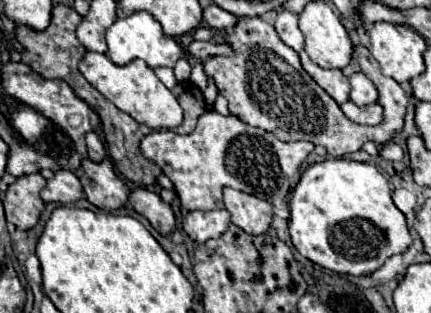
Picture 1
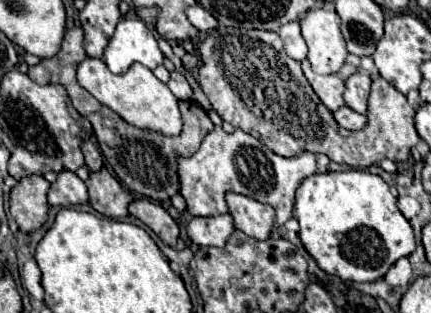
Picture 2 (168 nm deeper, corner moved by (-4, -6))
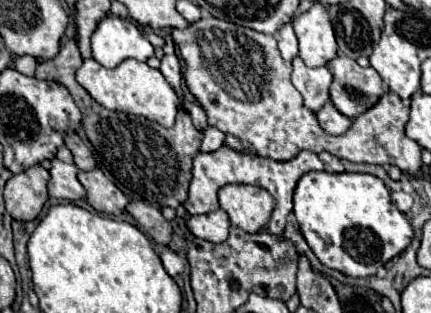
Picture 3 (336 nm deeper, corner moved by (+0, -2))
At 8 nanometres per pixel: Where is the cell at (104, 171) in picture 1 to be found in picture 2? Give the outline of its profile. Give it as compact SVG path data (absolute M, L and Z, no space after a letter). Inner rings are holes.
M105 167L101 171L89 173L87 189L89 189L89 205L95 211L111 219L127 217L127 207L133 197Z

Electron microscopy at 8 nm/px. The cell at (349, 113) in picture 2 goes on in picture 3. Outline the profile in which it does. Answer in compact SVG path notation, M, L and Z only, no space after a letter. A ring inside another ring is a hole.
M325 103L325 107L317 111L317 121L321 129L329 135L341 135L351 127L351 121L345 115L341 115L331 103Z

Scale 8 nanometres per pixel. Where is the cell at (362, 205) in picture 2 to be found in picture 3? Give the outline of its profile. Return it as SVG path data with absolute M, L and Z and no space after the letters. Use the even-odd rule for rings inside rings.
M311 171L301 177L293 197L293 213L301 227L301 233L319 261L331 269L337 269L349 277L369 277L375 275L379 267L383 267L389 259L403 253L405 247L413 239L413 227L405 219L405 215L393 205L391 195L385 183L367 173L325 173Z

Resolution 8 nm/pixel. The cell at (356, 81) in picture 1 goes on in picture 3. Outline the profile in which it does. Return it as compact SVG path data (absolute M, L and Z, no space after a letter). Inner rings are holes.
M335 57L329 61L333 83L329 87L331 103L347 119L357 119L385 93L383 81L373 67L363 69L355 59Z

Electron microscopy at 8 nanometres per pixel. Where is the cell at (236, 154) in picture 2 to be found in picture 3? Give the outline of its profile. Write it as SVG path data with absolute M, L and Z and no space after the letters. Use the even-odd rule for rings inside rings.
M223 145L221 149L217 149L213 153L197 153L197 157L193 159L193 179L191 179L191 185L189 185L189 197L183 205L191 215L211 213L211 211L219 209L217 191L221 187L225 187L229 183L259 185L275 197L275 209L273 209L271 221L267 223L267 231L281 237L283 231L285 231L285 225L287 225L287 215L293 211L295 185L309 171L327 171L327 165L311 151L301 151L295 159L279 163L279 161L263 159L255 153L237 153L237 151L229 149L227 145Z

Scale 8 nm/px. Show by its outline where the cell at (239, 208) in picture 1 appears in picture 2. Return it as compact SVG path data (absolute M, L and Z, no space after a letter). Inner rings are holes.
M227 193L225 199L239 231L257 241L265 241L269 237L271 229L275 227L275 211L271 205L263 205L239 193Z

